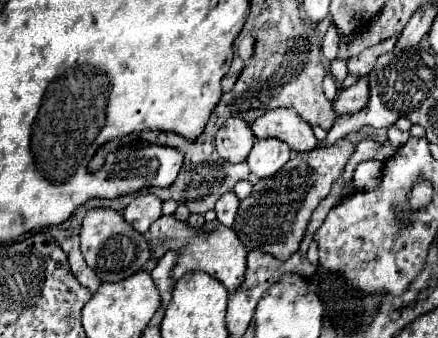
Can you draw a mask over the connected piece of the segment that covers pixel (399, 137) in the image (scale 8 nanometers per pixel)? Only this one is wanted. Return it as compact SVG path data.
M391 126L387 134L389 134L389 142L391 142L395 148L401 148L401 146L409 140L409 132L401 132L401 130L397 130L395 126Z

